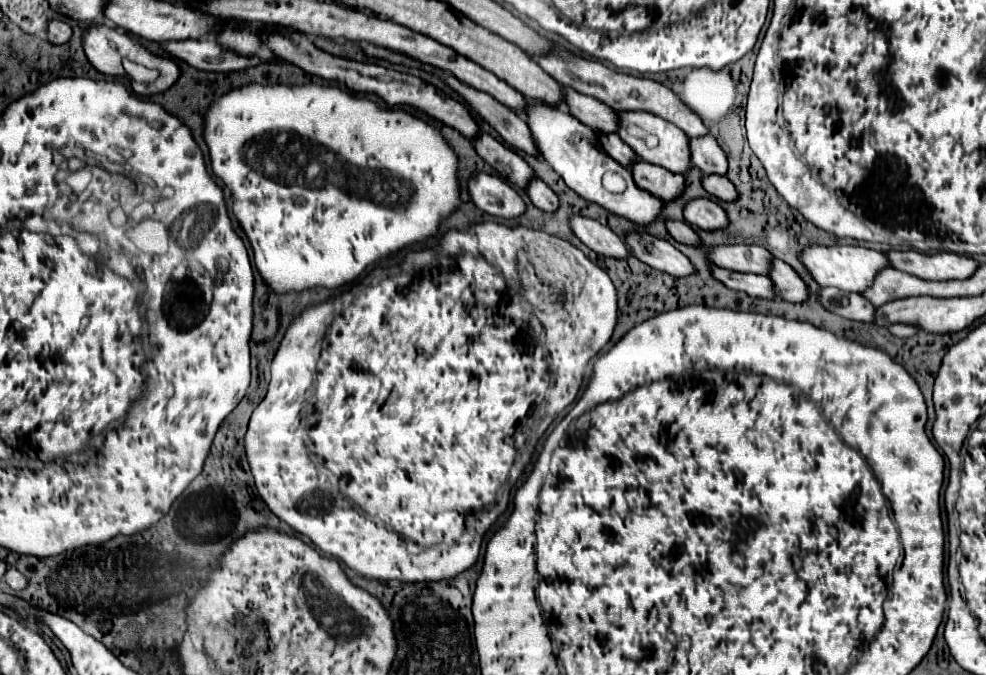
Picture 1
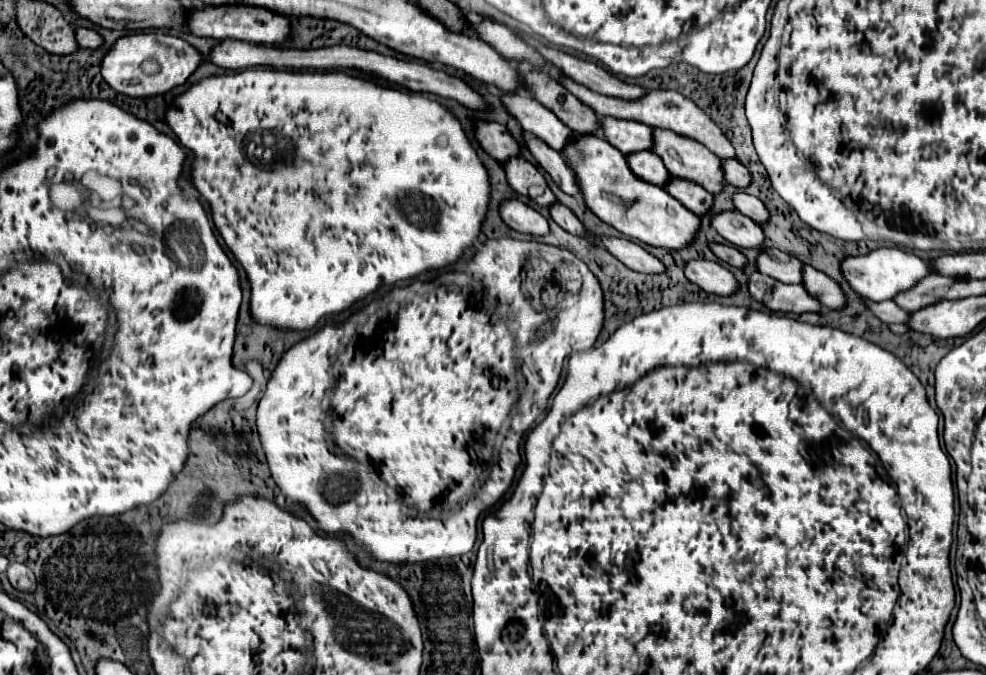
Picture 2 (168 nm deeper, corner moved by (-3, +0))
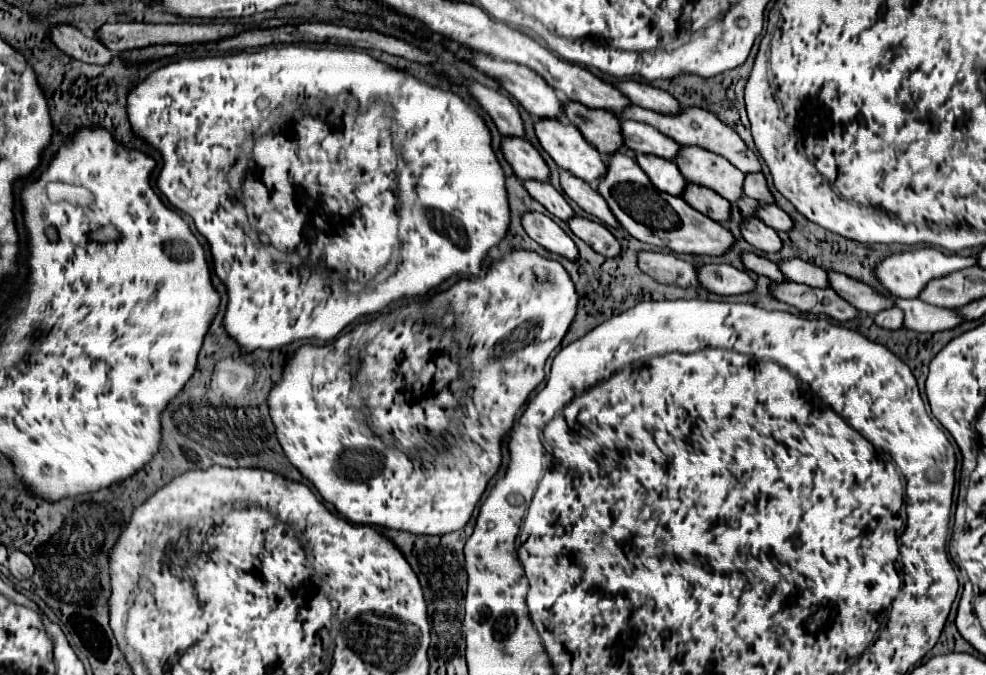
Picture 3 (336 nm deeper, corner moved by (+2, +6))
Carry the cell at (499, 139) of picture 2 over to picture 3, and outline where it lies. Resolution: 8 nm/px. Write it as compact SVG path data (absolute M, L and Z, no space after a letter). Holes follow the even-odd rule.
M503 136L501 138L501 152L505 160L511 164L517 178L535 178L545 182L549 178L549 168L539 156L539 152L519 136Z

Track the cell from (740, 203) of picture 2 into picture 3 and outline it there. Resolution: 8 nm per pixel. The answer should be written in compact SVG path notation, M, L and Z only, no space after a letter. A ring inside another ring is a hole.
M757 204L757 208L755 208L755 216L761 220L761 222L765 222L767 226L771 226L771 228L775 228L777 232L779 230L791 230L791 218L779 208L779 206L775 206L775 204Z

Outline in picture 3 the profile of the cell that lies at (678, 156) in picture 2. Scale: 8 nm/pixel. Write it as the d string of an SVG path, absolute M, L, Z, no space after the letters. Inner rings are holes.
M681 146L673 162L687 182L707 186L729 202L735 202L743 196L741 184L745 174L719 154L699 146Z

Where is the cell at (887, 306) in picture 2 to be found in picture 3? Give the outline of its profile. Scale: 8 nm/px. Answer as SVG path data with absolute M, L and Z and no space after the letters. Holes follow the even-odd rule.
M895 298L895 306L905 312L905 328L915 332L939 332L949 330L961 324L963 320L955 310L949 308L935 308L931 304L923 304L921 300L913 298Z

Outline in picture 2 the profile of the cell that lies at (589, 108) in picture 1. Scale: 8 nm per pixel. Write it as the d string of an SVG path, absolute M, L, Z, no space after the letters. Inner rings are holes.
M600 118L602 134L606 140L616 146L624 156L640 150L652 150L654 146L654 130L652 126L644 126L632 120L618 118Z

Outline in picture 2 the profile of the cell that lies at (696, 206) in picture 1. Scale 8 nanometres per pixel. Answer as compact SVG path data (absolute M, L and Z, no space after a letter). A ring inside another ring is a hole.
M738 210L722 212L714 216L712 226L720 236L724 236L728 242L740 248L762 248L764 244L764 232L762 226L752 222L748 216L740 214Z

